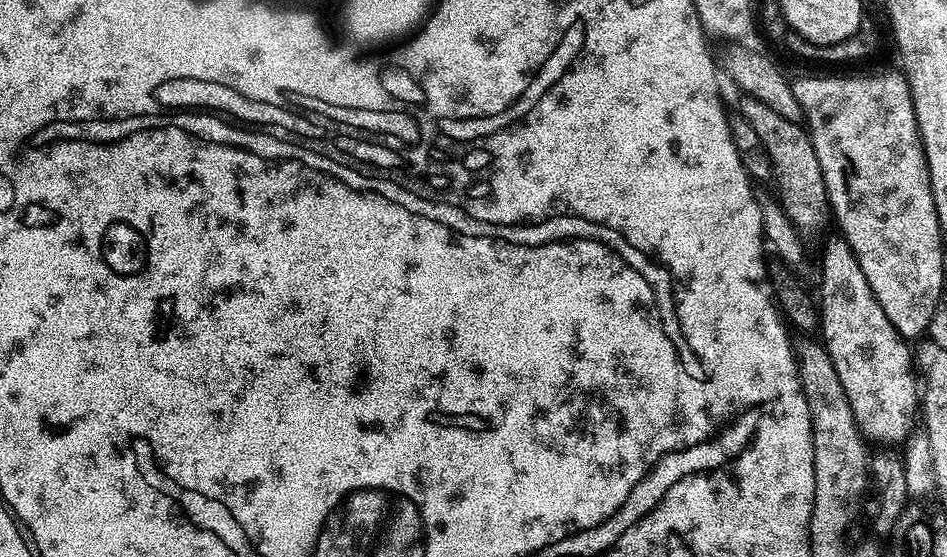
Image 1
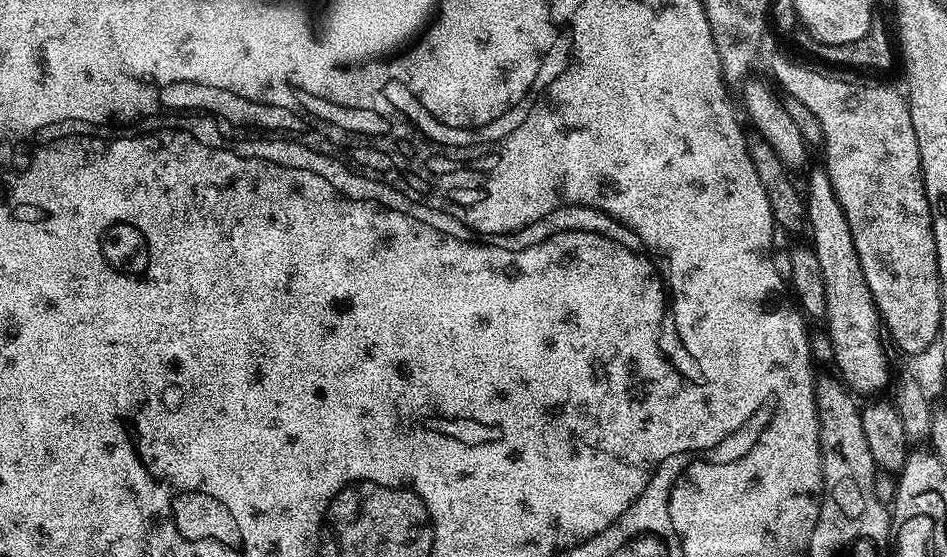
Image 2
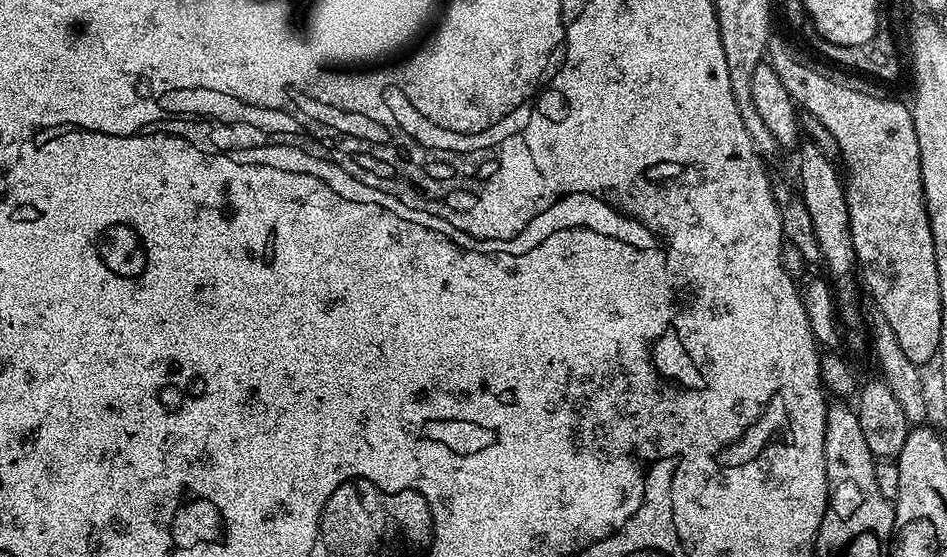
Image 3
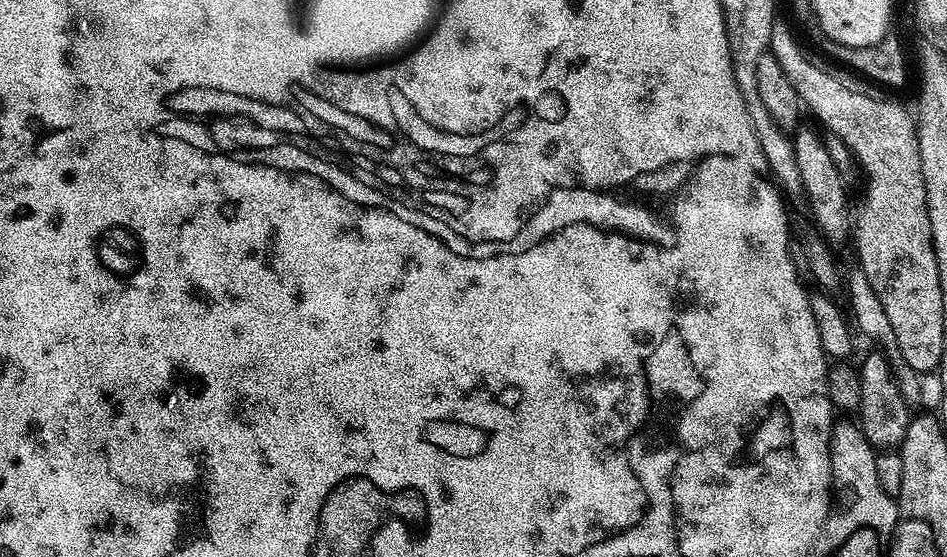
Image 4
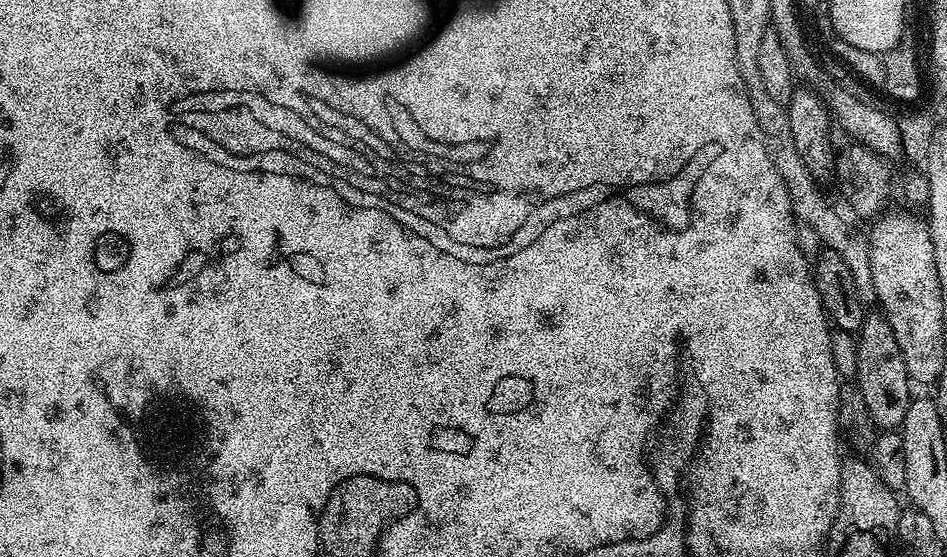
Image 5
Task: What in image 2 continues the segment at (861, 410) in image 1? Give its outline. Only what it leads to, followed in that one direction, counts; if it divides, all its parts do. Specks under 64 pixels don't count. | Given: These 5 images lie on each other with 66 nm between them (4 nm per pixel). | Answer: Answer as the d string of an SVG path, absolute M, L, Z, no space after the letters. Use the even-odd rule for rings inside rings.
M819 171L808 176L806 228L809 233L812 231L810 245L818 256L825 283L825 317L832 343L831 359L836 362L835 371L839 379L853 393L868 396L871 392L882 391L888 384L888 352L884 349L886 336L882 331L880 313L870 294L870 286L866 286L866 274L862 274L862 262L858 262L858 250L854 250L850 222L846 222L846 214L842 214L842 206L834 194L827 171Z

